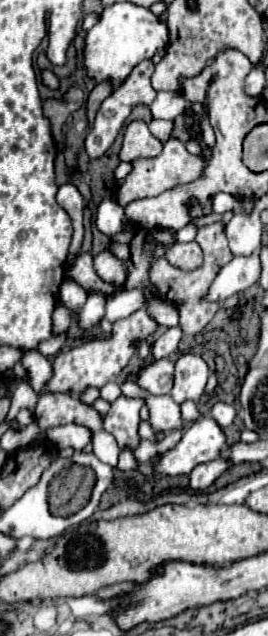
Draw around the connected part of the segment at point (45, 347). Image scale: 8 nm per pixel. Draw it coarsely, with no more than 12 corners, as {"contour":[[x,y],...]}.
{"contour":[[66,336],[48,338],[38,346],[38,352],[46,358],[58,354]]}

